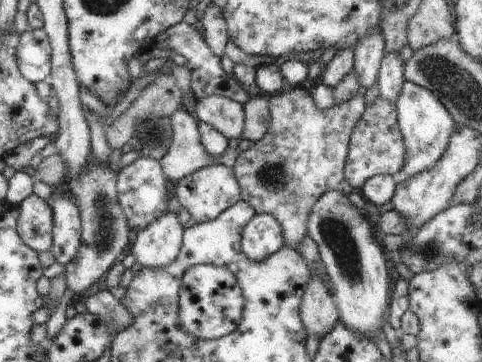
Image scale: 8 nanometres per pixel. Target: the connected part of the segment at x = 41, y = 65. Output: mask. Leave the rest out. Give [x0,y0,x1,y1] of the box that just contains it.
[17,28,53,85]

